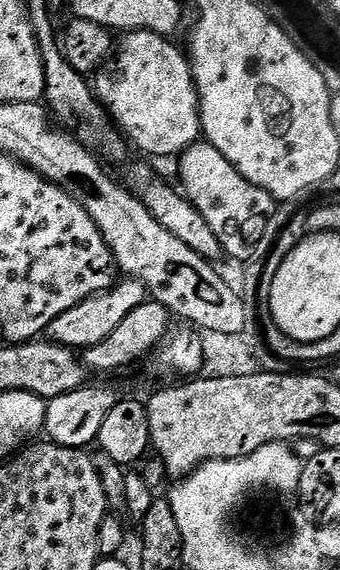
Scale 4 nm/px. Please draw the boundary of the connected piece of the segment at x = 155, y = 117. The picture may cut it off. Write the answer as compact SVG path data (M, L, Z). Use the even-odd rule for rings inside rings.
M133 30L122 35L123 43L118 43L117 53L94 75L93 78L93 89L95 91L96 98L103 103L104 111L109 115L111 114L110 121L114 123L116 127L125 135L126 141L130 143L132 147L135 146L143 154L152 154L155 158L171 158L174 159L176 156L183 153L189 147L194 145L195 142L200 141L201 131L203 125L199 119L199 93L195 91L195 77L191 75L191 64L186 53L183 54L174 46L170 37L154 34L153 32L145 32L144 30Z

